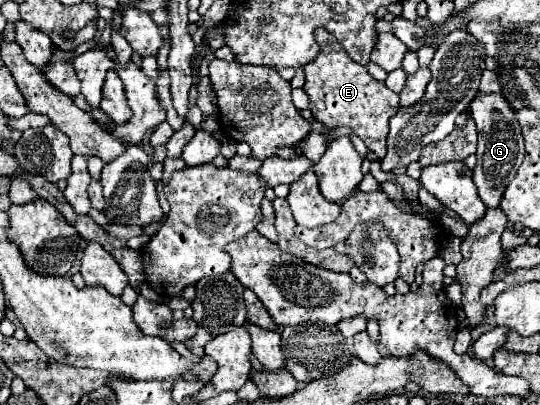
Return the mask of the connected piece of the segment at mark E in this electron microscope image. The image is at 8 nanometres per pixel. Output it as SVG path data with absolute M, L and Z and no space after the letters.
M323 27L315 31L315 39L321 45L319 57L305 65L305 85L303 91L309 97L309 111L313 119L323 123L327 129L333 127L349 127L355 135L363 139L369 151L377 157L385 157L387 153L387 133L389 133L389 119L399 109L399 95L389 91L383 83L377 83L365 67L353 63L341 43L327 33Z

